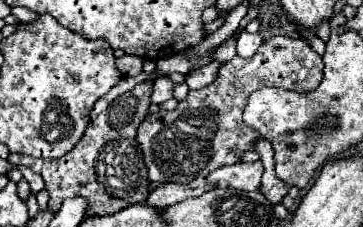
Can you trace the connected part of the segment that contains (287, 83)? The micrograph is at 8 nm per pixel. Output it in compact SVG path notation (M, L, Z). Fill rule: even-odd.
M270 37L266 39L256 55L250 59L234 57L232 61L224 63L220 67L218 79L210 83L208 87L200 91L190 91L184 101L178 103L174 111L160 109L158 113L152 113L144 119L144 123L138 127L138 143L144 151L144 163L148 167L148 177L154 185L164 185L164 183L190 183L196 177L206 177L214 169L222 165L236 165L242 161L242 155L246 151L254 149L254 143L260 139L260 133L250 129L242 121L242 111L248 103L248 97L252 91L260 87L278 87L278 89L288 89L296 93L310 93L314 91L322 81L322 57L312 51L306 39L290 39L290 37Z

